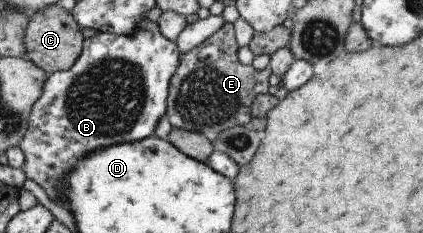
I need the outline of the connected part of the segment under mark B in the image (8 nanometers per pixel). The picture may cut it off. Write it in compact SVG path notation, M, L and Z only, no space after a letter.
M147 18L127 36L99 32L92 38L86 38L83 53L75 65L69 70L49 75L43 97L31 111L31 125L21 141L25 153L21 169L26 177L42 187L53 202L67 209L71 204L61 187L67 184L67 175L79 159L88 152L112 144L135 142L154 134L162 115L167 113L171 81L181 63L179 45L162 33L158 21L149 21Z

